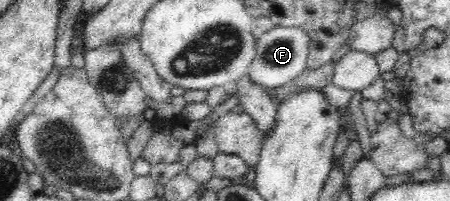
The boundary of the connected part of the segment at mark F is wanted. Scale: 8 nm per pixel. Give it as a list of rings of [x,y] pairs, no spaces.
[[[273,25],[256,39],[256,54],[249,64],[250,79],[258,85],[266,87],[283,87],[293,82],[297,75],[301,75],[306,68],[309,55],[309,38],[304,29],[300,27],[279,27]]]

